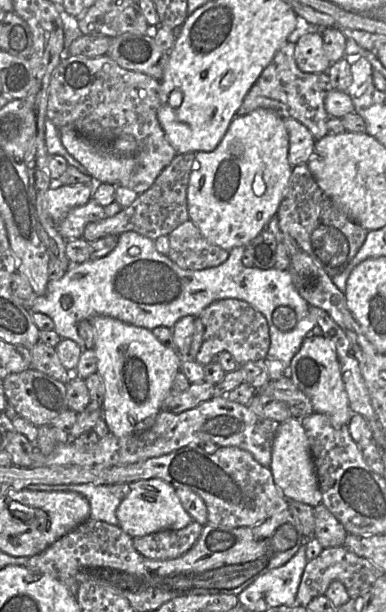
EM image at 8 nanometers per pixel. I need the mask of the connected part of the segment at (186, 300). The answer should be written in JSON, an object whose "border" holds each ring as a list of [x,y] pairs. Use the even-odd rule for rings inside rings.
{"border":[[[127,231],[119,235],[118,244],[110,254],[72,265],[61,279],[49,280],[43,295],[36,295],[33,300],[25,303],[31,312],[41,312],[49,316],[54,322],[56,333],[62,339],[74,341],[83,351],[85,342],[78,333],[78,323],[82,320],[91,320],[96,316],[108,316],[149,330],[156,327],[172,329],[181,318],[197,317],[215,301],[243,300],[261,312],[268,322],[270,346],[267,358],[280,360],[288,369],[304,339],[317,326],[316,320],[310,315],[309,305],[298,293],[288,270],[279,270],[275,267],[266,270],[245,267],[242,263],[245,248],[245,246],[239,246],[231,249],[228,259],[219,266],[202,270],[185,270],[170,260],[167,255],[159,253],[155,248],[154,241],[150,238],[134,231]]]}

